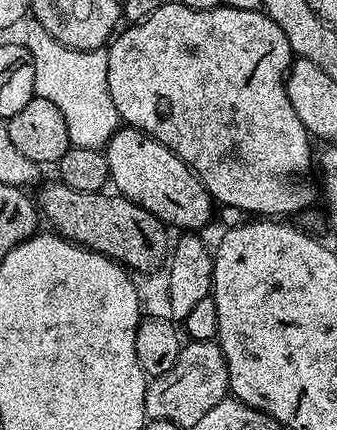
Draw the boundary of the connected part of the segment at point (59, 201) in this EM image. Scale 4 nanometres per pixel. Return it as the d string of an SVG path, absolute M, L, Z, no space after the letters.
M62 183L55 184L48 185L41 191L38 209L43 216L44 213L48 216L49 223L53 225L49 226L59 236L75 245L85 245L96 253L104 253L137 274L152 273L155 269L165 268L170 257L170 229L154 214L131 201L129 197L107 197L109 194L104 191L87 193L74 191Z

